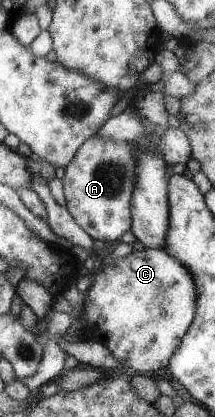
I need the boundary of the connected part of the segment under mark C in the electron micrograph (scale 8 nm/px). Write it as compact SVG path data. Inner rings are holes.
M143 247L102 266L94 274L91 286L85 293L82 318L87 323L85 332L88 335L82 339L92 338L101 342L118 361L121 370L151 377L152 373L166 367L194 319L198 295L192 273L164 249Z

